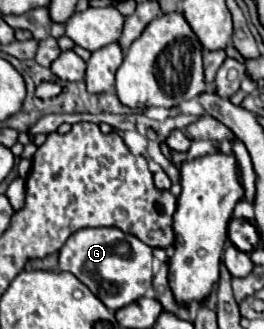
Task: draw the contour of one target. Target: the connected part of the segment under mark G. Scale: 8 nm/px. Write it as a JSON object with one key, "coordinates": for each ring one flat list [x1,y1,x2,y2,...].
{"coordinates":[[115,227,79,229,59,251,59,269,73,273,113,311,145,295,153,281,151,261,153,251,149,245,143,245,135,235,127,235]]}

